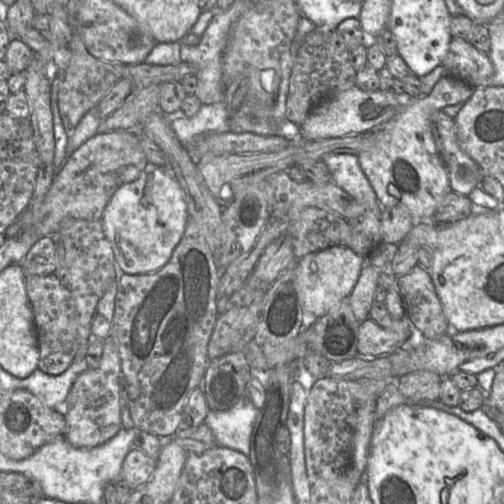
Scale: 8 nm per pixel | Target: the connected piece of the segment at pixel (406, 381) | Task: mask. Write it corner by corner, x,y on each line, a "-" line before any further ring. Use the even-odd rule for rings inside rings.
417,370
398,378
398,388
411,402
433,402
439,400
443,377
429,371

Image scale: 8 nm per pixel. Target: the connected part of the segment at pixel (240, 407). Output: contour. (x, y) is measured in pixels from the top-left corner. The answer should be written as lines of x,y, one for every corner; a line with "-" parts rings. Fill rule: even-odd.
245,393
227,410
209,410
204,423
211,429
217,446
249,456
251,435
259,410

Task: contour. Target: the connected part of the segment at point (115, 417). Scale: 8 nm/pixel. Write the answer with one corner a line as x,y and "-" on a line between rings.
111,335
104,339
104,348
97,369
86,369
77,376
60,413
66,421
64,438
75,448
97,447
113,438
122,427
119,380
123,375
118,348

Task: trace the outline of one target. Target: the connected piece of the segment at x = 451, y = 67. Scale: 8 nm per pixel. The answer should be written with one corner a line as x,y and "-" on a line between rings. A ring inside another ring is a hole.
452,37
441,65
446,75
460,79
473,88
492,85
494,66
488,53
481,52
466,39

